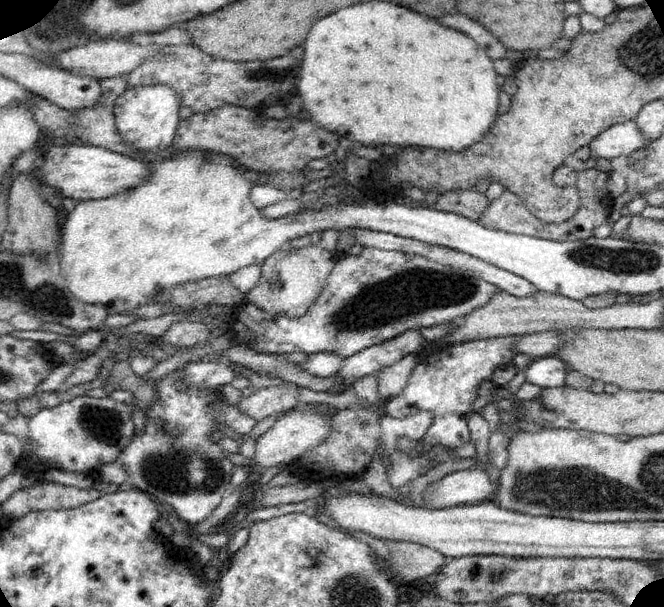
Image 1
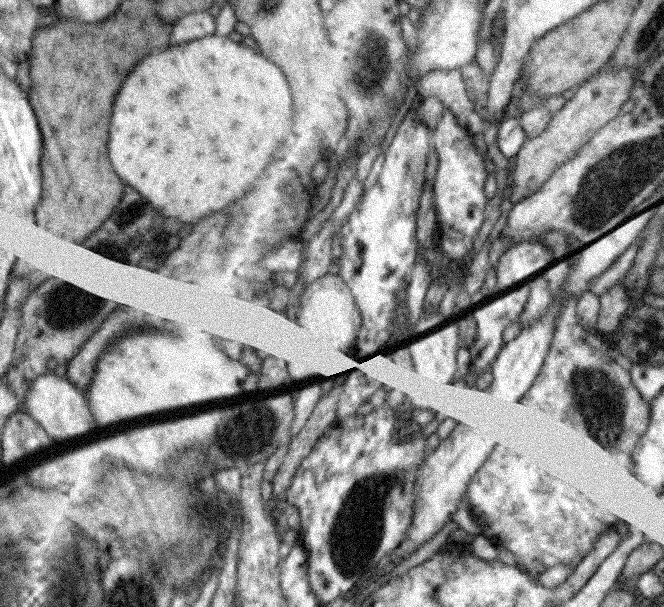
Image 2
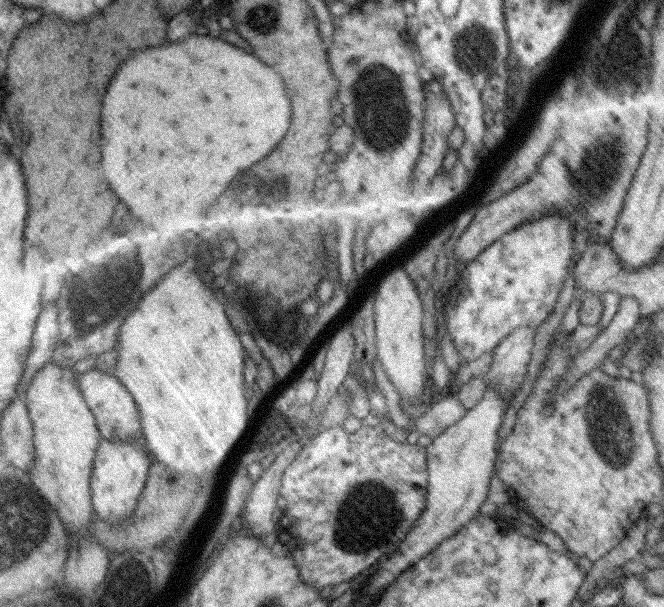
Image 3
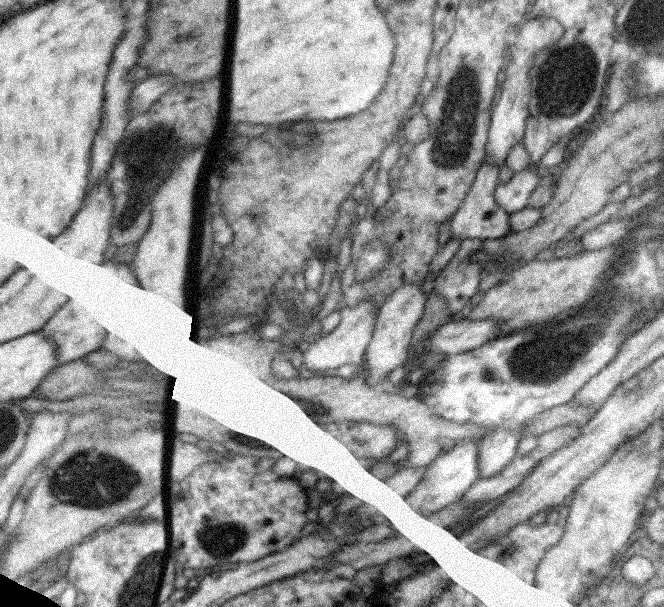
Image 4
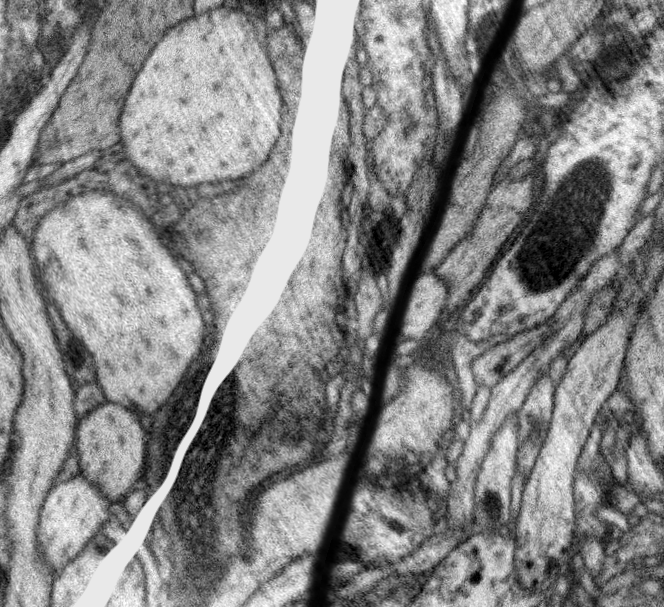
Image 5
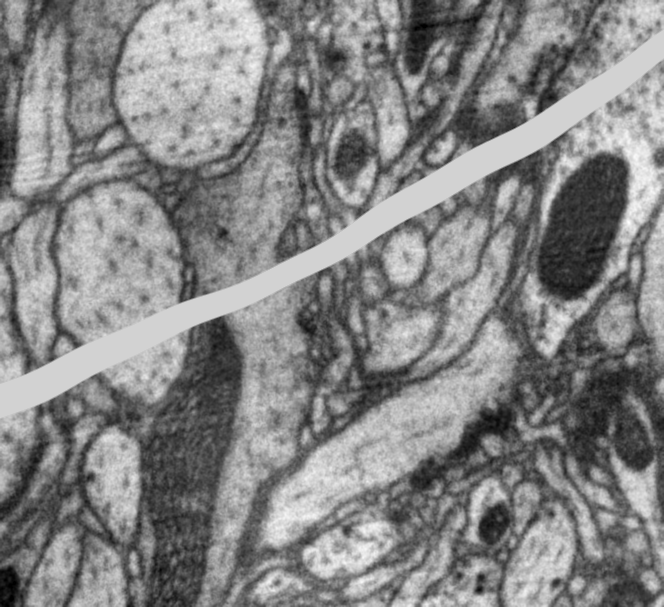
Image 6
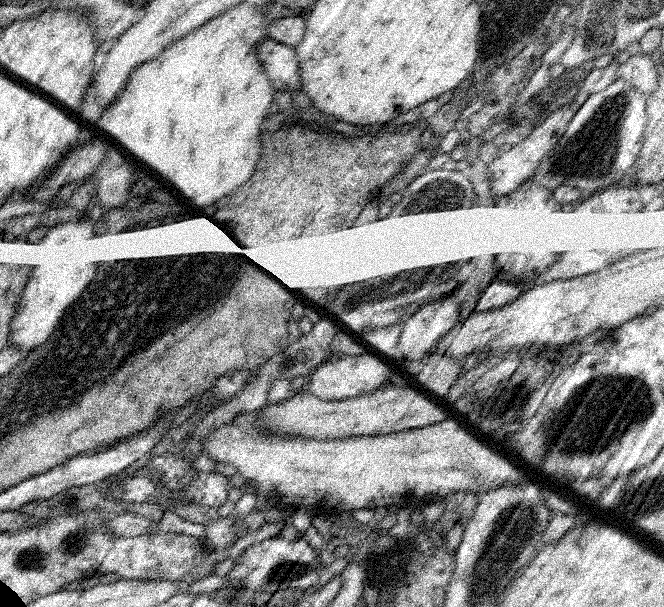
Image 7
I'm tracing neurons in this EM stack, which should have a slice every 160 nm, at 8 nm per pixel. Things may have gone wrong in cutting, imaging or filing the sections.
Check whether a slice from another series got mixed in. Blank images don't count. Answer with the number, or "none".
none

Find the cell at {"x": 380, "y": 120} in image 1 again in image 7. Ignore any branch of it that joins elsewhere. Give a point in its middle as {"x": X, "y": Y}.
{"x": 381, "y": 45}

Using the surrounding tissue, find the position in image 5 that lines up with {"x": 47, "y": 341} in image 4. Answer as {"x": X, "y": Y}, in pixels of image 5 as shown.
{"x": 97, "y": 462}

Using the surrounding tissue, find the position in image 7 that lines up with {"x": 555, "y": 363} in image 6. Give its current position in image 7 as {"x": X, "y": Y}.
{"x": 472, "y": 487}

